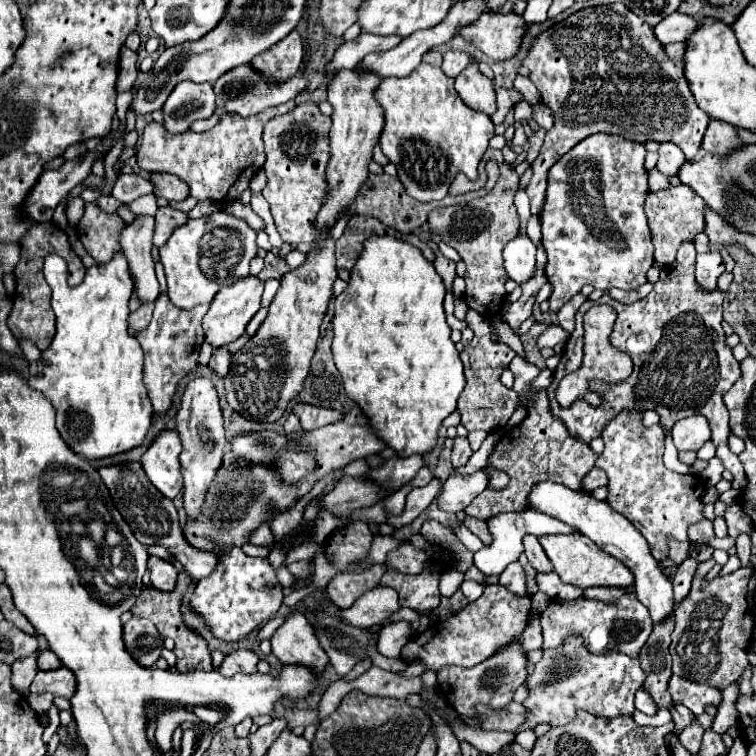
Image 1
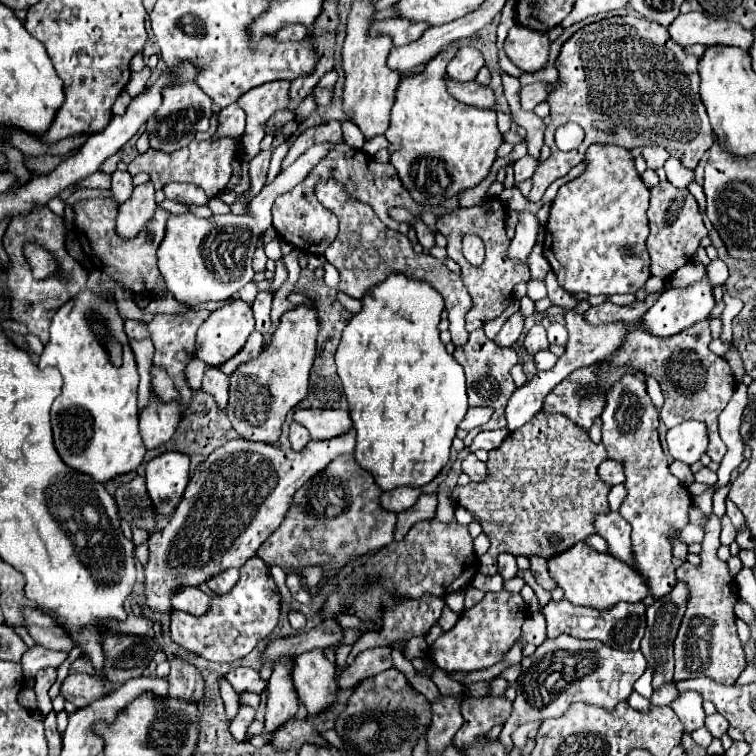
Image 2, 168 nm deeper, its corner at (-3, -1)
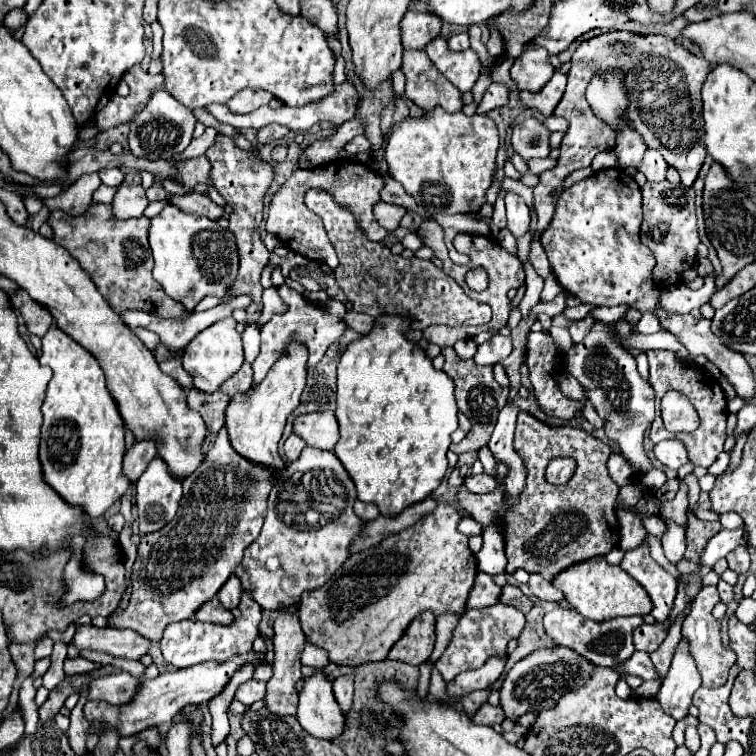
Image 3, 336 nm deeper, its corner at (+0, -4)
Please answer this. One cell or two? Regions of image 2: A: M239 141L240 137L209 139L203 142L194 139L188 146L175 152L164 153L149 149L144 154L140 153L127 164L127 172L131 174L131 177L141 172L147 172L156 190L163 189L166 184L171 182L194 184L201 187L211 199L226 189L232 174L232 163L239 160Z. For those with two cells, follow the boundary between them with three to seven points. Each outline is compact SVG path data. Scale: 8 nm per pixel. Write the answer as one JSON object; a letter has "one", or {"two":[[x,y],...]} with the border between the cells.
{"A":"one"}

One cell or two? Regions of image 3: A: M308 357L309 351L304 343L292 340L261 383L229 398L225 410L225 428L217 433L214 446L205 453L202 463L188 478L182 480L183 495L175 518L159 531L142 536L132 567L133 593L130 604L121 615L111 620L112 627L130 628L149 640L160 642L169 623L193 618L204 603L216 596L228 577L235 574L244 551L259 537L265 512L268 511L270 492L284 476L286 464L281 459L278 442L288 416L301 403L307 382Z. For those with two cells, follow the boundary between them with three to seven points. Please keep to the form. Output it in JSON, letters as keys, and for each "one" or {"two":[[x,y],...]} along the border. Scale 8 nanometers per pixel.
{"A":{"two":[[224,428],[228,442],[239,454],[262,465],[275,469],[284,468]]}}

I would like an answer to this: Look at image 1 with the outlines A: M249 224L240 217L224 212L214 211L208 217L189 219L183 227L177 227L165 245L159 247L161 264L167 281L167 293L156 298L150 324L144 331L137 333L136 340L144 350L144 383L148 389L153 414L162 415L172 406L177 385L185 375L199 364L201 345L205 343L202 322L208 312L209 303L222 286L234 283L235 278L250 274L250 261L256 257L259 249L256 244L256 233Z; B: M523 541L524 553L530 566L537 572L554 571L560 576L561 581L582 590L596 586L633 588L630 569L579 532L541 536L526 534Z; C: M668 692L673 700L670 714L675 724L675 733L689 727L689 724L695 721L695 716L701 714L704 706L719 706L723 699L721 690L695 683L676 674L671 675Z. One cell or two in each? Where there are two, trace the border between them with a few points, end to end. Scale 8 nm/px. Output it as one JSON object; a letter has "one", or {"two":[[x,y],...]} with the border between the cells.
{"A":{"two":[[167,293],[167,296],[180,308],[189,309],[201,303],[208,305]]},"B":{"two":[[538,536],[538,542],[551,563],[553,570]]},"C":{"two":[[673,702],[680,702],[694,716]]}}

